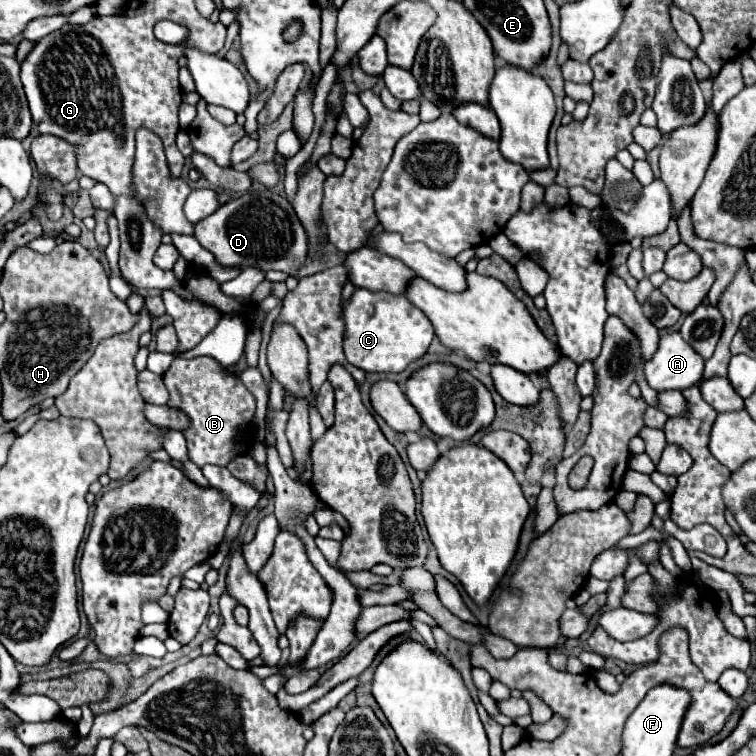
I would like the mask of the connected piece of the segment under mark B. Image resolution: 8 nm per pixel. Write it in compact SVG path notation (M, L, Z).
M175 357L171 367L163 373L163 383L169 391L167 405L183 411L189 417L189 427L183 431L187 439L189 459L203 467L207 463L225 467L237 455L247 453L255 439L251 431L255 415L255 397L245 389L245 385L223 373L223 367L211 357Z

